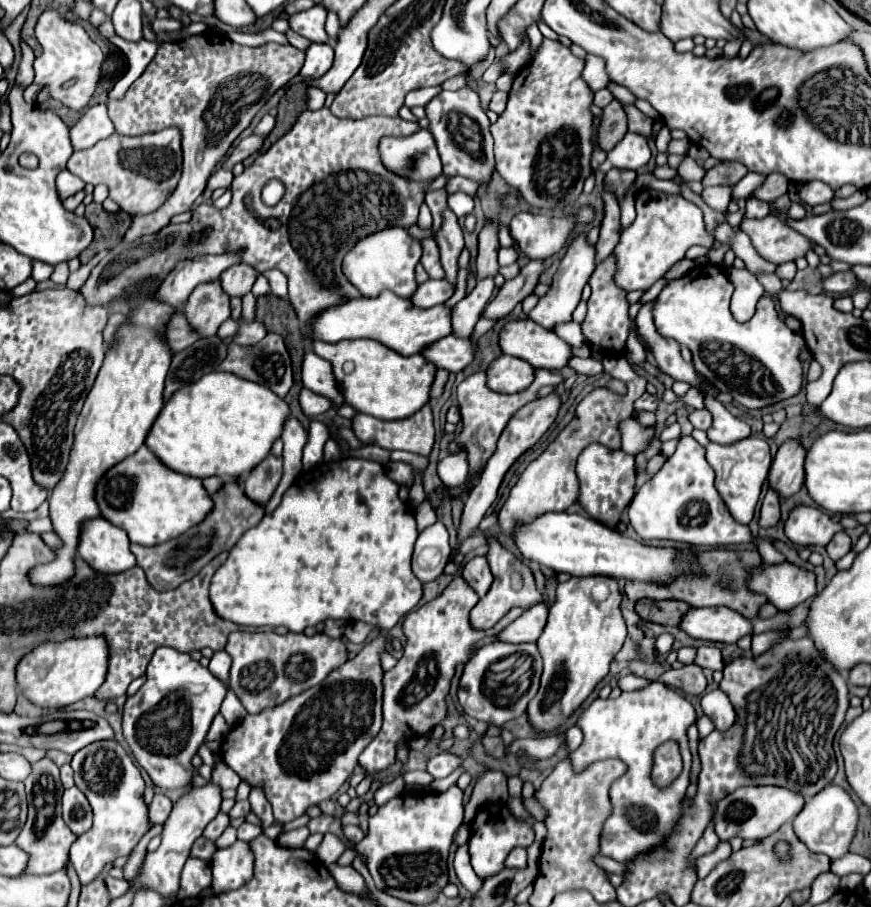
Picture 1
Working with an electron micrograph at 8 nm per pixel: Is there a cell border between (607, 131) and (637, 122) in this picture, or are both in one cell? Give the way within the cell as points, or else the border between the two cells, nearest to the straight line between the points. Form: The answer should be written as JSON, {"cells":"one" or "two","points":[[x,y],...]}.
{"cells":"two","points":[[622,104],[622,108],[625,110],[625,115],[627,116],[628,132]]}

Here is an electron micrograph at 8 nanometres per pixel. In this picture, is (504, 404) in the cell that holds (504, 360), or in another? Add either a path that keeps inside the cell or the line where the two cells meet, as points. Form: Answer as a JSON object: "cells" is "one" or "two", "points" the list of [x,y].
{"cells":"two","points":[[484,372],[486,373],[487,387],[491,391],[502,394],[515,394],[529,388],[529,385],[534,381],[534,369]]}

